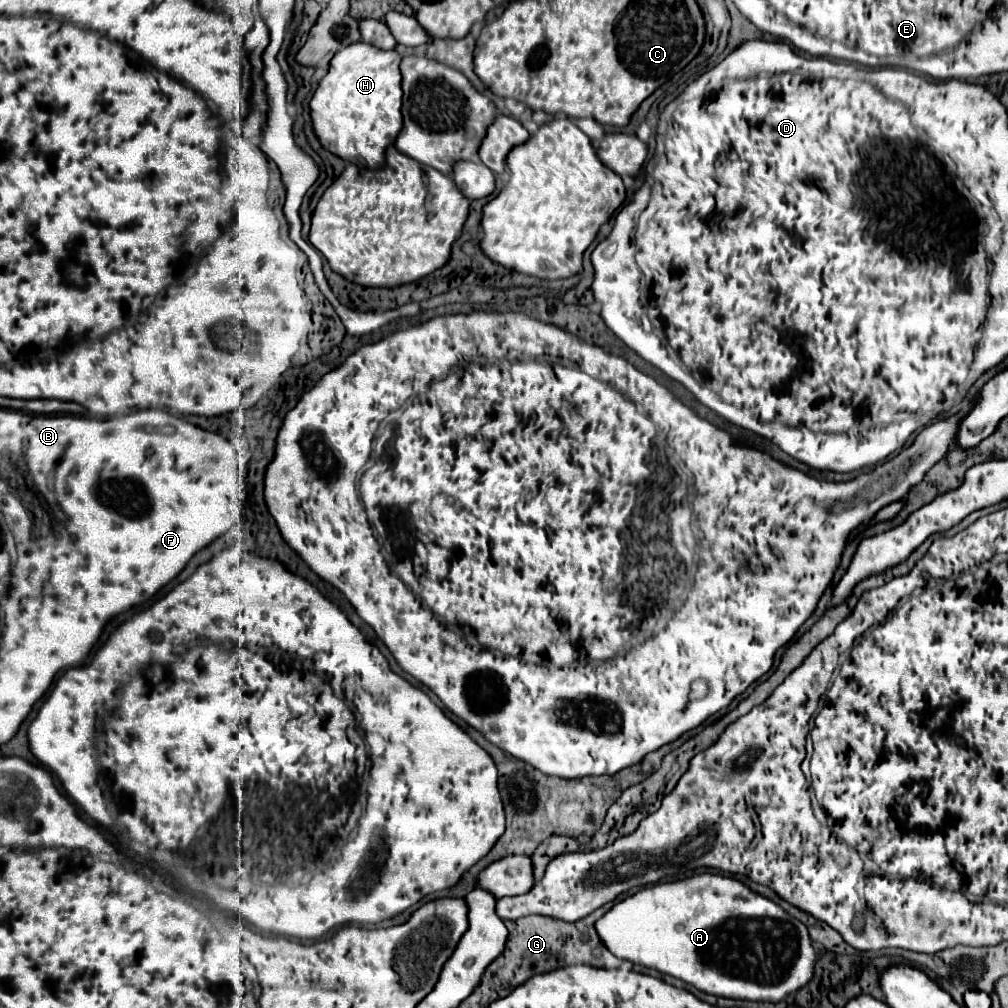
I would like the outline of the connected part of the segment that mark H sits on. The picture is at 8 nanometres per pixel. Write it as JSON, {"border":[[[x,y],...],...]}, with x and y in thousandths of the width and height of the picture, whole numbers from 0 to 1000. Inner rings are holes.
{"border":[[[362,42],[348,44],[330,56],[328,67],[307,103],[313,131],[322,149],[358,167],[380,167],[382,149],[400,127],[396,63],[394,50],[376,50]]]}

